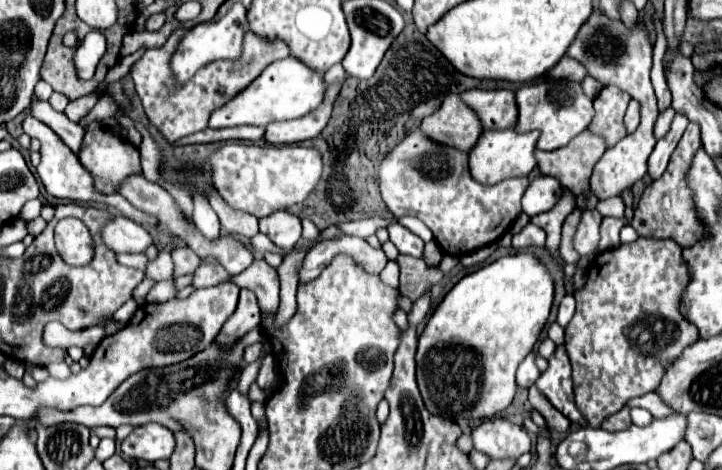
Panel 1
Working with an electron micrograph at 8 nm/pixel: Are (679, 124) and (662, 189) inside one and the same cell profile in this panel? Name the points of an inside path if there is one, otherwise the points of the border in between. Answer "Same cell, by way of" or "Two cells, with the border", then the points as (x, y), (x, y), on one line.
Two cells, with the border (648, 181), (656, 182), (656, 179), (660, 179), (664, 174), (670, 162), (670, 157), (676, 150), (689, 124)

